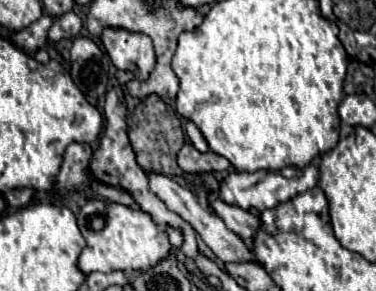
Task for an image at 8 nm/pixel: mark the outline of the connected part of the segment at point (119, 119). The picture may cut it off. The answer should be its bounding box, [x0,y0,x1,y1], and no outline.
[90,87,198,259]

